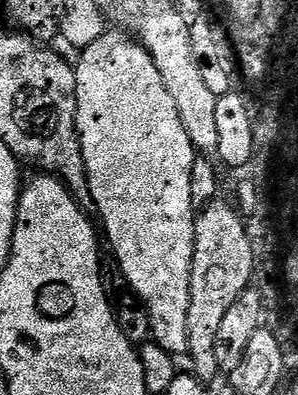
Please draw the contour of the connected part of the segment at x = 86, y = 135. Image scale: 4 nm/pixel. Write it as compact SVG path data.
M120 30L105 31L98 42L79 53L80 61L75 61L76 70L76 125L82 142L82 154L88 171L88 185L92 195L94 208L100 211L104 219L104 228L108 231L108 240L112 243L112 252L120 263L120 272L128 279L127 287L139 296L140 303L146 306L148 317L152 323L151 339L173 354L184 354L188 351L188 335L186 334L186 314L190 310L190 274L194 258L194 242L196 241L197 213L190 198L190 170L192 163L198 158L190 138L186 134L186 126L182 126L182 118L178 114L178 106L174 106L174 98L166 90L166 82L162 82L162 74L158 74L158 66L154 66L154 58L141 46L140 41Z

